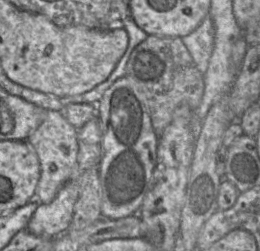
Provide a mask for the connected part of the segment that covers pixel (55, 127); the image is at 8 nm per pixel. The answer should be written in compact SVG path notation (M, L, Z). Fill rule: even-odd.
M47 110L45 119L29 135L27 142L36 152L41 168L35 200L39 203L50 203L65 183L79 177L77 163L78 130L60 112Z

